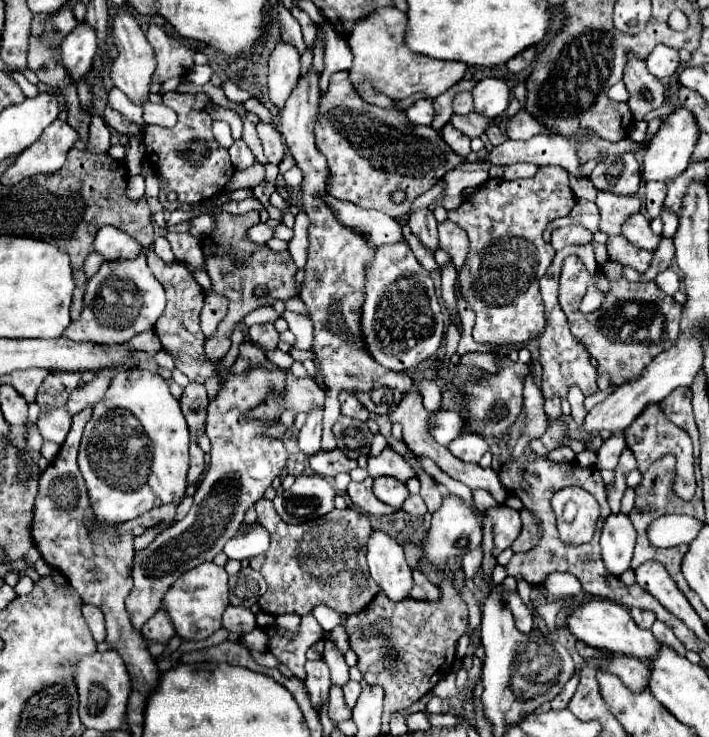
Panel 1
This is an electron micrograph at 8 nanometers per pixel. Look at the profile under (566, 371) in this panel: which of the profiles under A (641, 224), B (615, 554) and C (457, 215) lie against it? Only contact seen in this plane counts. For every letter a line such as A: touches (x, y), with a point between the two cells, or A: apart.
A: apart
B: apart
C: touches (542, 298)

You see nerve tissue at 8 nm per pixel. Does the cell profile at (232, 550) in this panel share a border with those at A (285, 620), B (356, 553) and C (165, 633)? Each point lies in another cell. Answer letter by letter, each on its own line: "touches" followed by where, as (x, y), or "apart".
A: apart
B: touches (269, 540)
C: apart

